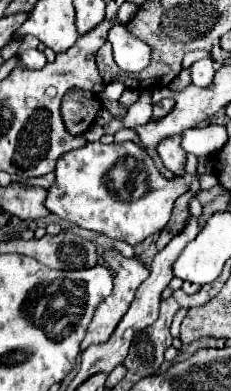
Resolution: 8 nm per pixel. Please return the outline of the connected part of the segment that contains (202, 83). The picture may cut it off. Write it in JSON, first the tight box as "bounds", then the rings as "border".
{"bounds":[190,59,214,87],"border":[[[200,59],[190,67],[192,73],[192,83],[198,87],[208,87],[212,85],[214,79],[214,63],[210,59]]]}

